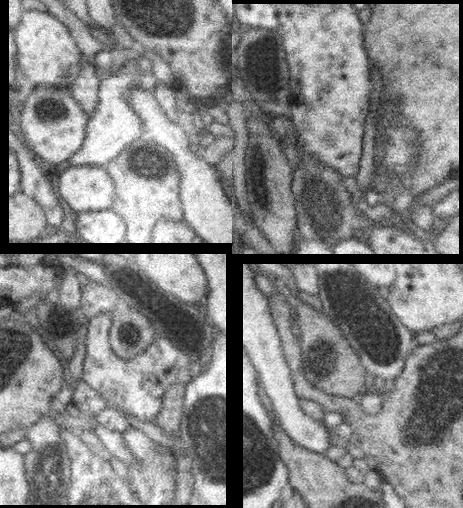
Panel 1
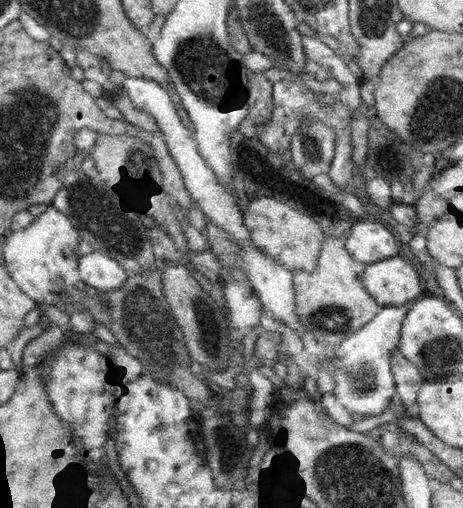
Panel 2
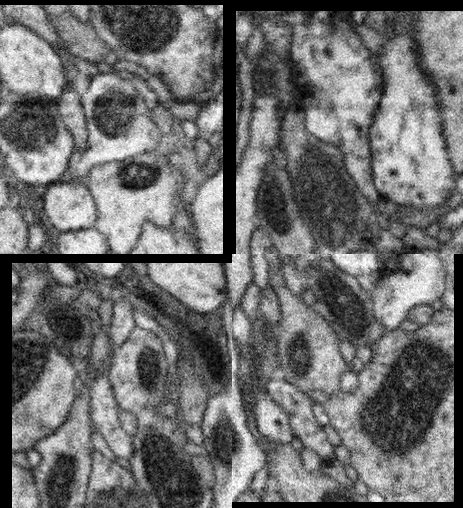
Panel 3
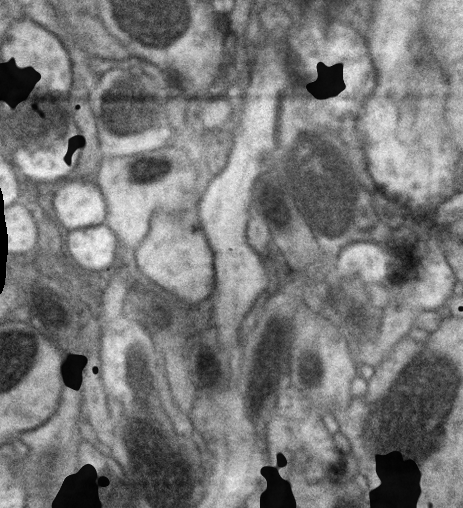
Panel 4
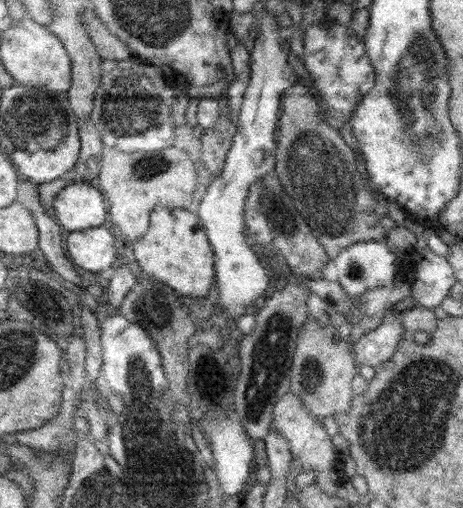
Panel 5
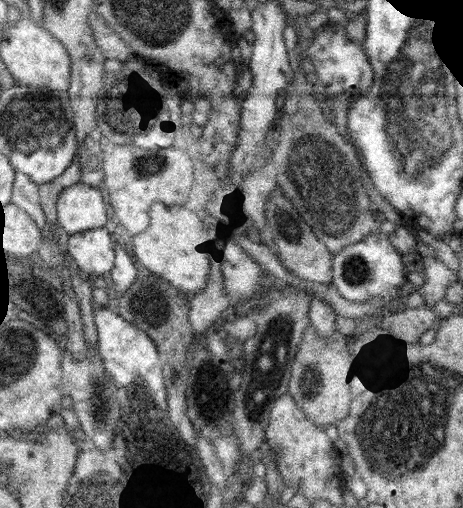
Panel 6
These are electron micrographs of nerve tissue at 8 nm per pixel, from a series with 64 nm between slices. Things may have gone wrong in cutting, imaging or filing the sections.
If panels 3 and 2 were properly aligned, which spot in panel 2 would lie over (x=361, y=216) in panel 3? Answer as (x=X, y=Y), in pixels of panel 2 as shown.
(x=115, y=322)

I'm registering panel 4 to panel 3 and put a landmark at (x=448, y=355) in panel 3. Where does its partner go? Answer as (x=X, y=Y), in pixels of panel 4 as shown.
(x=458, y=362)

